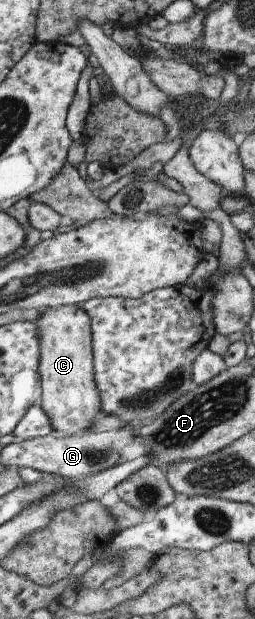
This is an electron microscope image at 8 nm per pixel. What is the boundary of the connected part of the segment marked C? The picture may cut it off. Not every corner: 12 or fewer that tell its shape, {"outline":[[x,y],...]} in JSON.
{"outline":[[41,309],[40,406],[54,433],[101,414],[89,314]]}

